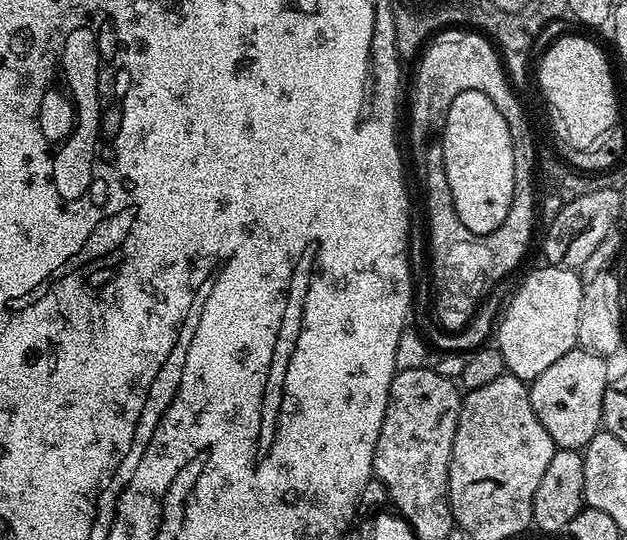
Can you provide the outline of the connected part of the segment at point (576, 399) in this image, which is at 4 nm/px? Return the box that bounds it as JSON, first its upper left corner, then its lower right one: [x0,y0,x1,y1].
[528,348,609,451]

